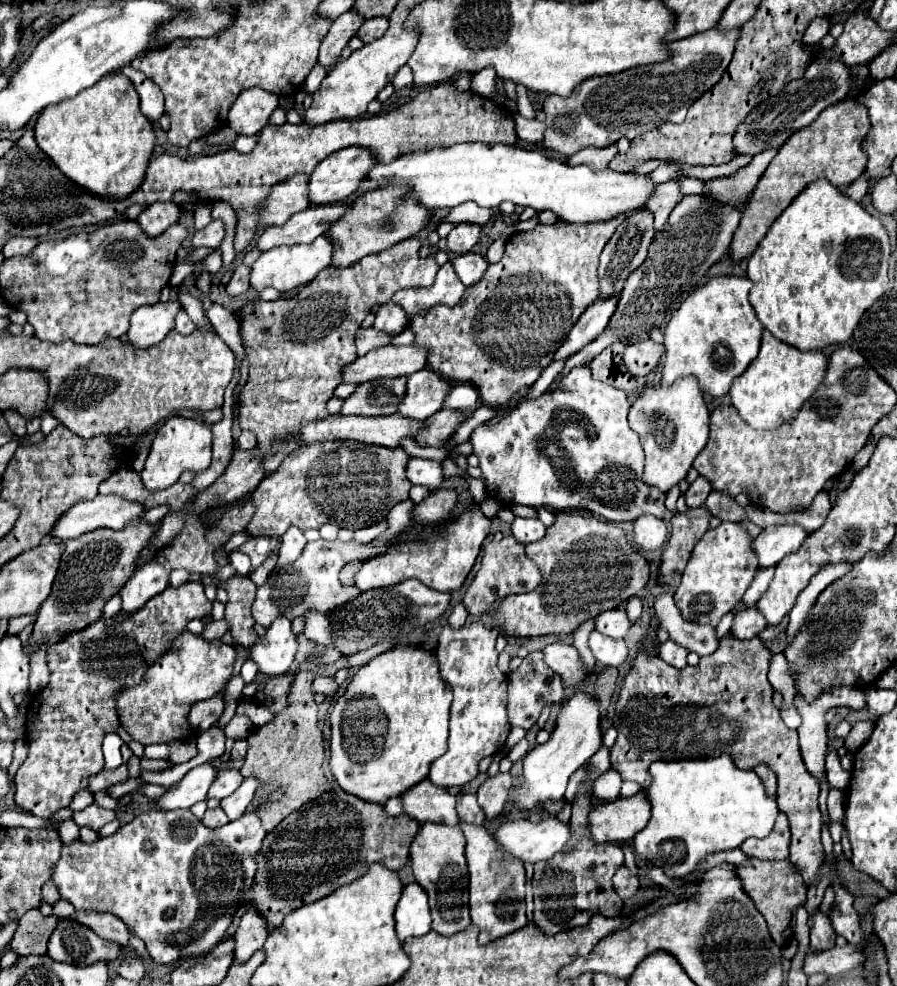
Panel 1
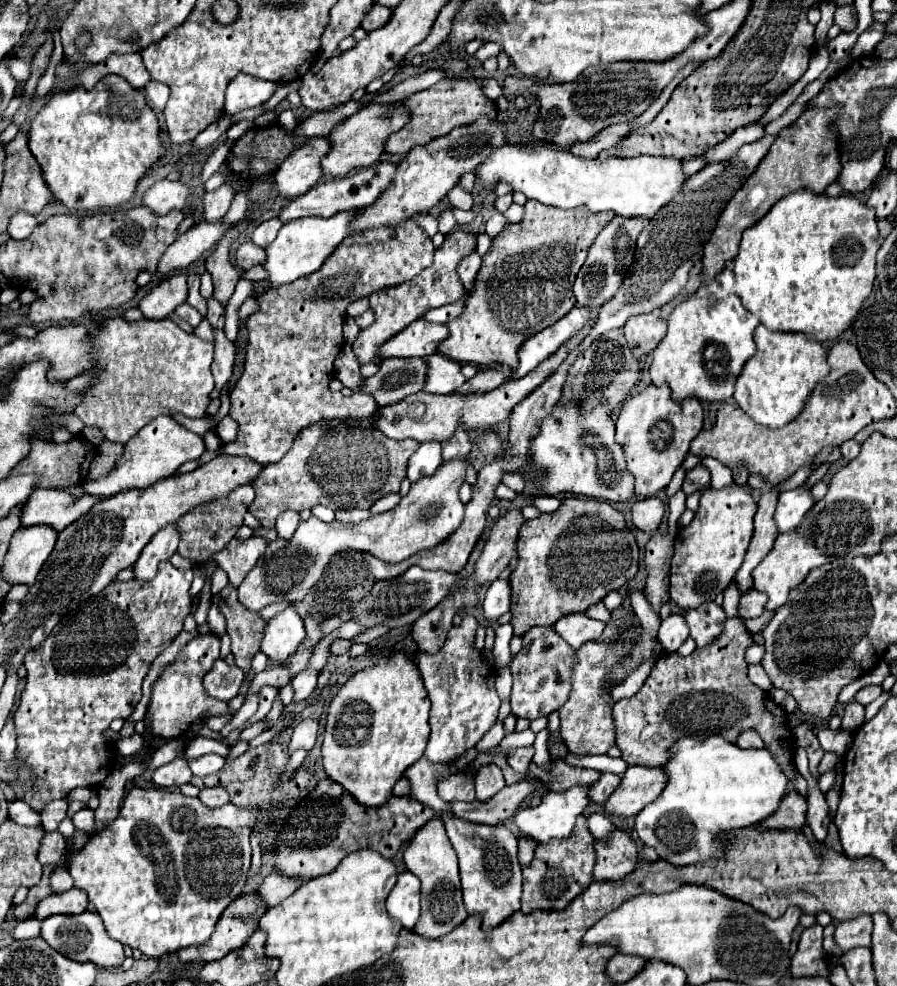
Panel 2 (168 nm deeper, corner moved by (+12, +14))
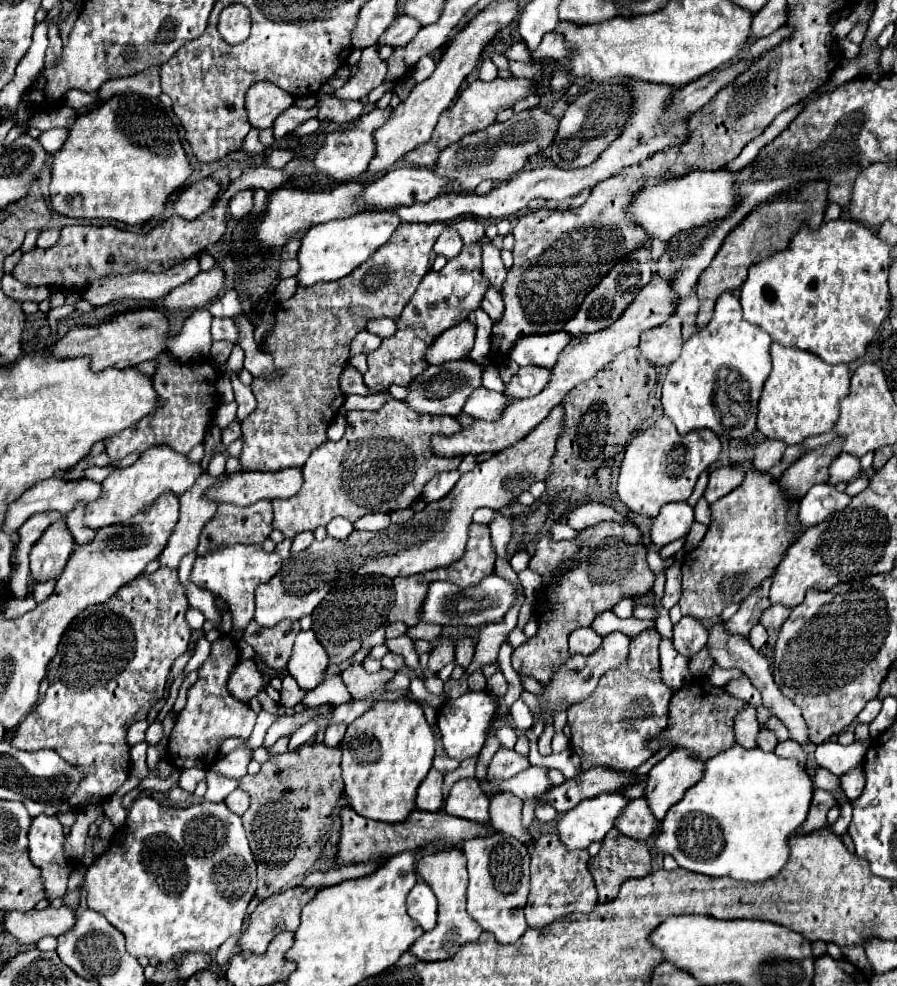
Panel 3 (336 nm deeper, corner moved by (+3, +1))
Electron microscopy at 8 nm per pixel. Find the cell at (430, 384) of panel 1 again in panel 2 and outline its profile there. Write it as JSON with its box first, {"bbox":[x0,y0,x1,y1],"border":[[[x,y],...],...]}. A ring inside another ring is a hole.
{"bbox":[422,353,466,395],"border":[[[438,353],[430,355],[424,359],[428,369],[426,369],[426,379],[422,385],[424,393],[442,393],[450,395],[458,385],[462,385],[466,379],[460,373],[460,365],[456,361],[450,361]]]}

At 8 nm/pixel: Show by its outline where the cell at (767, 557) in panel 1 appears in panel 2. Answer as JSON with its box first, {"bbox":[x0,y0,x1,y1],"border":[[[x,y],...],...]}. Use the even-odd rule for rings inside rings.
{"bbox":[774,485,814,533],"border":[[[804,485],[792,491],[780,493],[778,505],[774,511],[774,523],[778,527],[778,533],[792,533],[794,529],[798,529],[812,505],[814,501],[812,501],[810,489],[806,489]]]}

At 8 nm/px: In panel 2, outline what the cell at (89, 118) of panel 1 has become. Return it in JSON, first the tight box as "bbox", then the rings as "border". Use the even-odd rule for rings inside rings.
{"bbox":[30,75,164,209],"border":[[[106,75],[92,91],[76,85],[72,89],[48,95],[48,103],[30,123],[30,151],[44,171],[44,179],[52,189],[56,201],[68,209],[96,209],[118,207],[126,203],[136,189],[136,183],[150,167],[156,165],[164,153],[158,139],[158,119],[148,107],[144,95],[128,85],[120,75]]]}

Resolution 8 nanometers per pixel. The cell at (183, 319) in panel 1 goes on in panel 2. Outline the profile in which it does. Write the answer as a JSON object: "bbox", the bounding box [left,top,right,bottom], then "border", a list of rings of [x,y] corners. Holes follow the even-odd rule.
{"bbox":[174,303,202,327],"border":[[[182,303],[182,305],[180,305],[180,307],[178,307],[174,313],[176,313],[180,319],[188,321],[190,325],[194,325],[194,327],[196,327],[196,325],[202,321],[202,315],[200,315],[200,313],[198,313],[194,307],[190,307],[188,303]]]}

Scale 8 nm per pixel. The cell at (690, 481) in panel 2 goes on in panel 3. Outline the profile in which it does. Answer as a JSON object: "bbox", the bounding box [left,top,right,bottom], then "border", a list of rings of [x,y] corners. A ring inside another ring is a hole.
{"bbox":[705,464,745,504],"border":[[[727,464],[727,466],[719,466],[715,472],[711,472],[709,476],[709,486],[705,490],[705,498],[709,504],[717,502],[719,498],[723,498],[725,494],[729,494],[731,490],[735,490],[745,478],[745,472],[739,464]]]}

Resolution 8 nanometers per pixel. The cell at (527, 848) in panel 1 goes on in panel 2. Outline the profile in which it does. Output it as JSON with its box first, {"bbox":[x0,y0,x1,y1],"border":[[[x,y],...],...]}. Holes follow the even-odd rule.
{"bbox":[514,787,588,843],"border":[[[570,787],[566,791],[548,791],[538,807],[524,807],[518,809],[514,815],[514,823],[520,831],[522,837],[534,839],[536,843],[546,843],[550,839],[560,839],[560,837],[568,837],[574,829],[576,817],[584,813],[586,805],[588,805],[588,787]]]}

